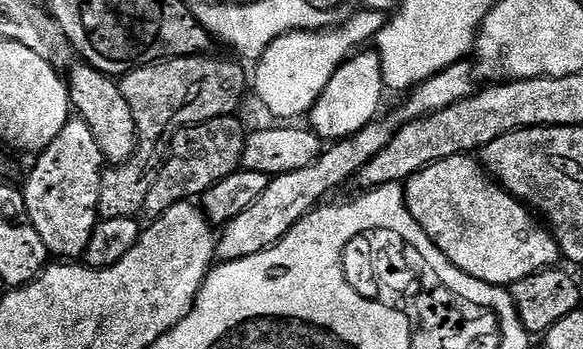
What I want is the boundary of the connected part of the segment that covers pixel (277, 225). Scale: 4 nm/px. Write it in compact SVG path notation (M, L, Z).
M462 60L451 64L443 72L412 87L407 94L409 99L394 114L368 122L362 130L355 132L352 138L334 141L330 145L333 147L330 150L329 147L322 149L321 155L314 162L305 162L297 170L270 177L263 196L259 196L259 200L255 200L251 208L239 212L235 220L225 223L217 238L216 257L221 262L234 262L243 260L243 256L255 256L255 252L271 248L280 238L287 236L287 232L291 232L291 228L295 228L299 220L303 220L311 211L322 205L332 190L339 189L348 178L349 181L354 179L358 171L371 159L379 156L379 152L383 152L383 148L391 144L391 140L402 126L416 118L439 112L443 108L451 108L451 104L474 94L473 74L475 75L475 66L472 61Z

